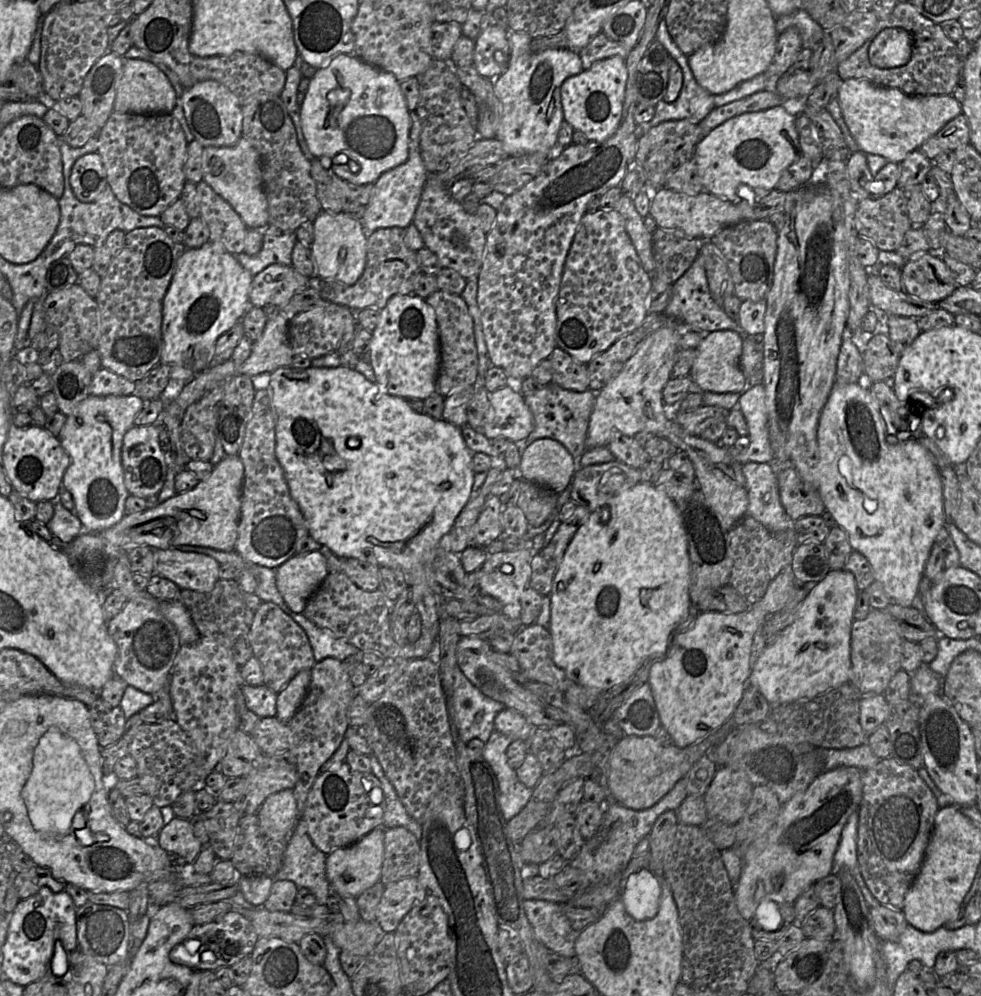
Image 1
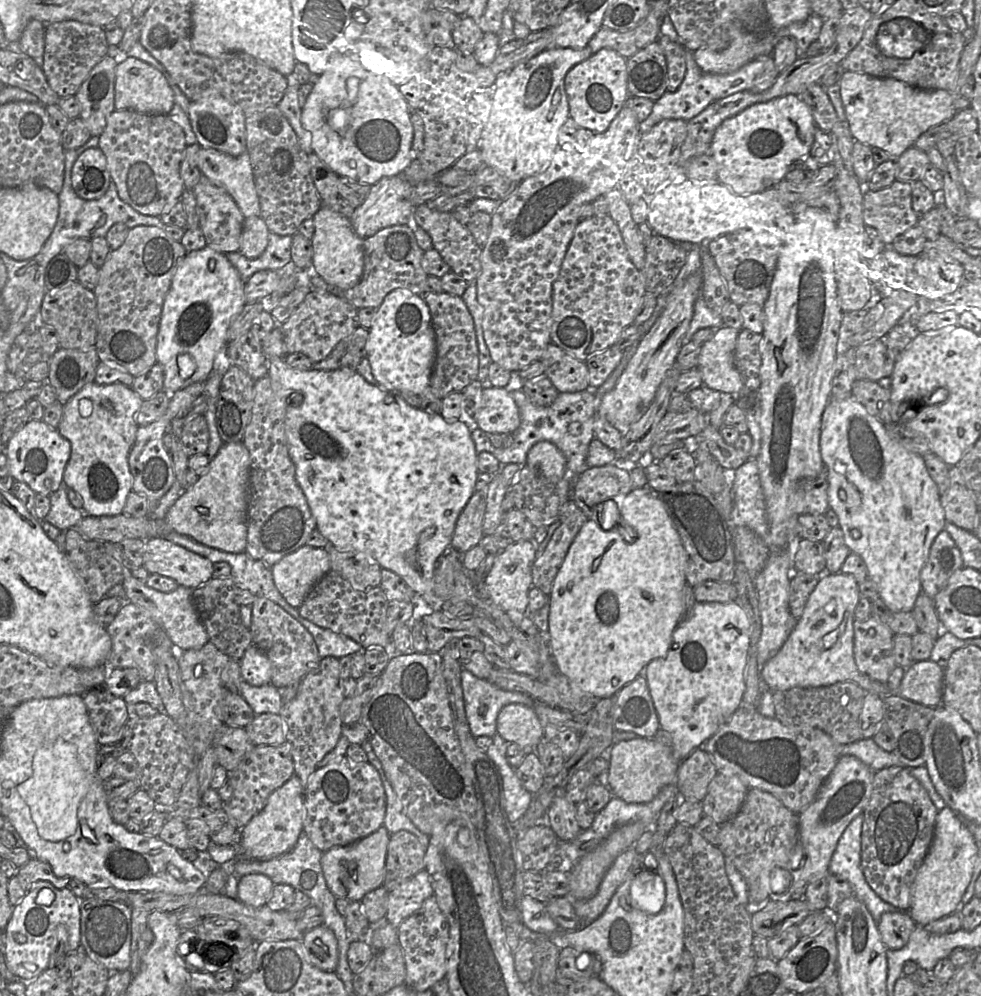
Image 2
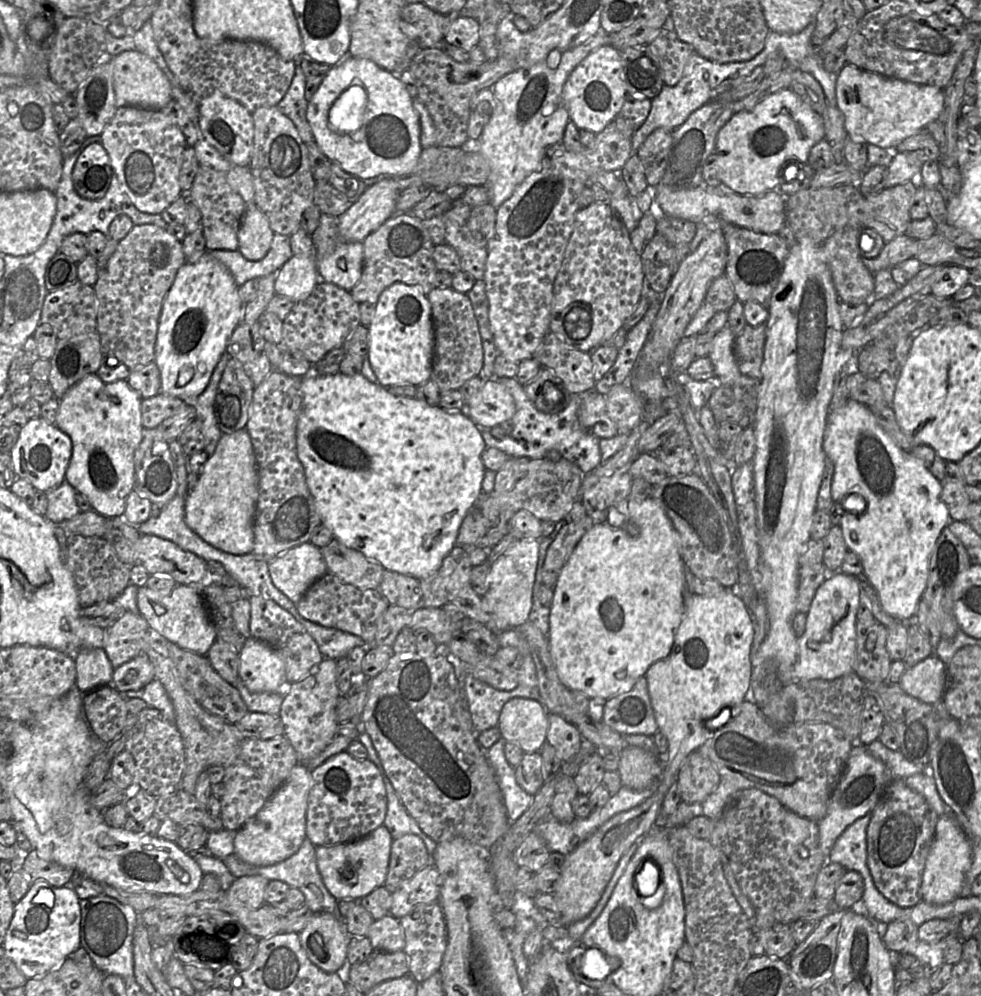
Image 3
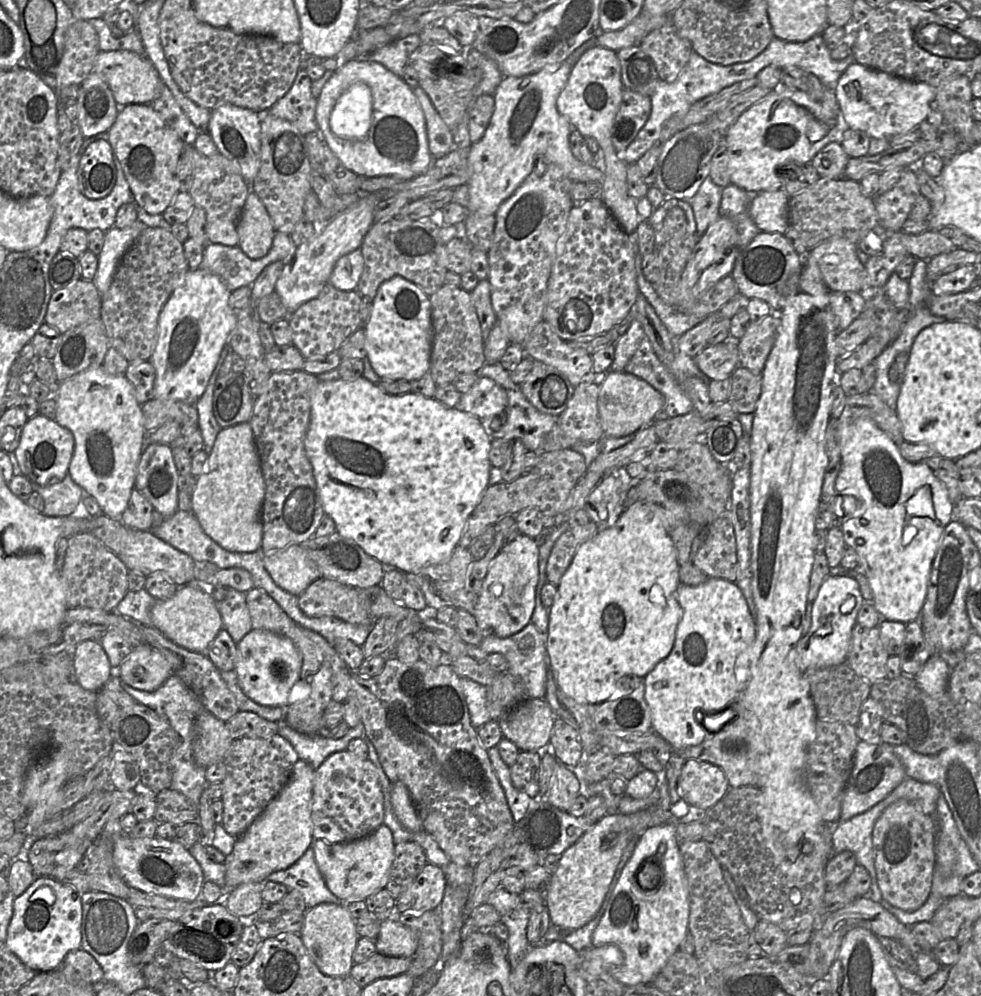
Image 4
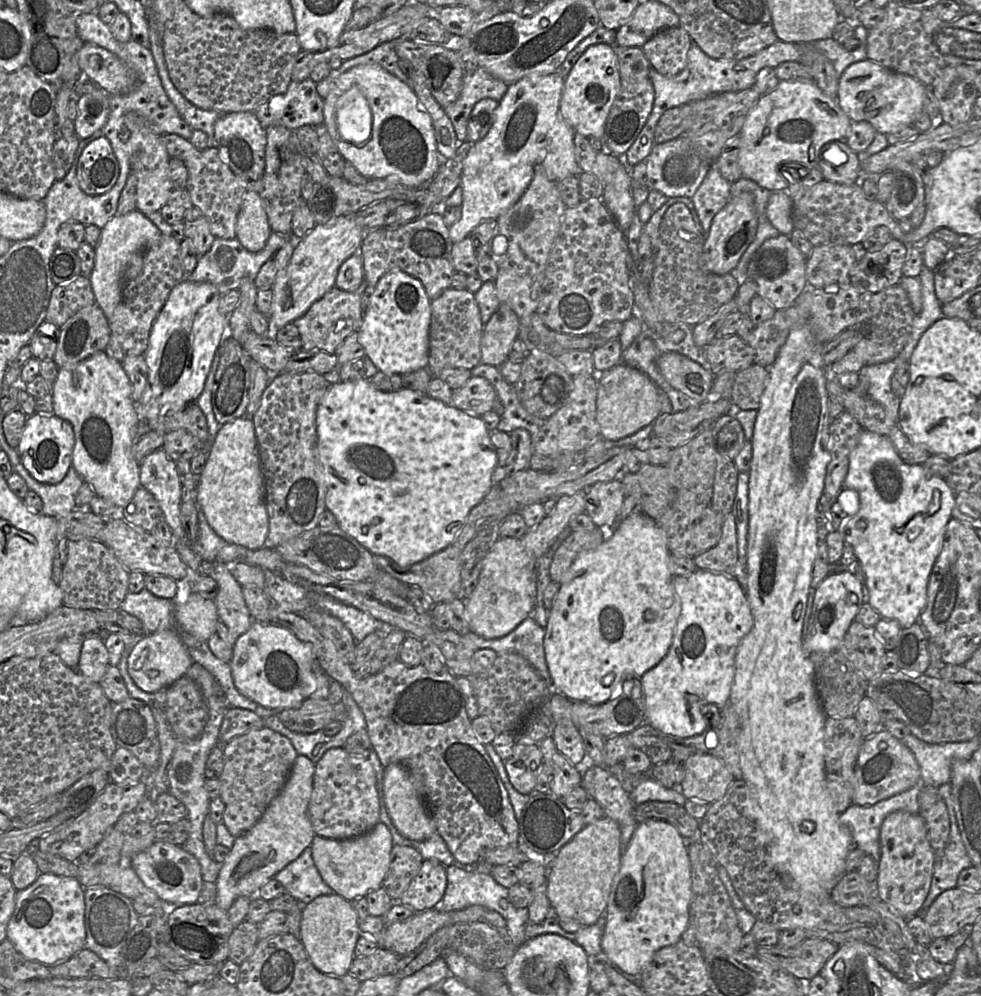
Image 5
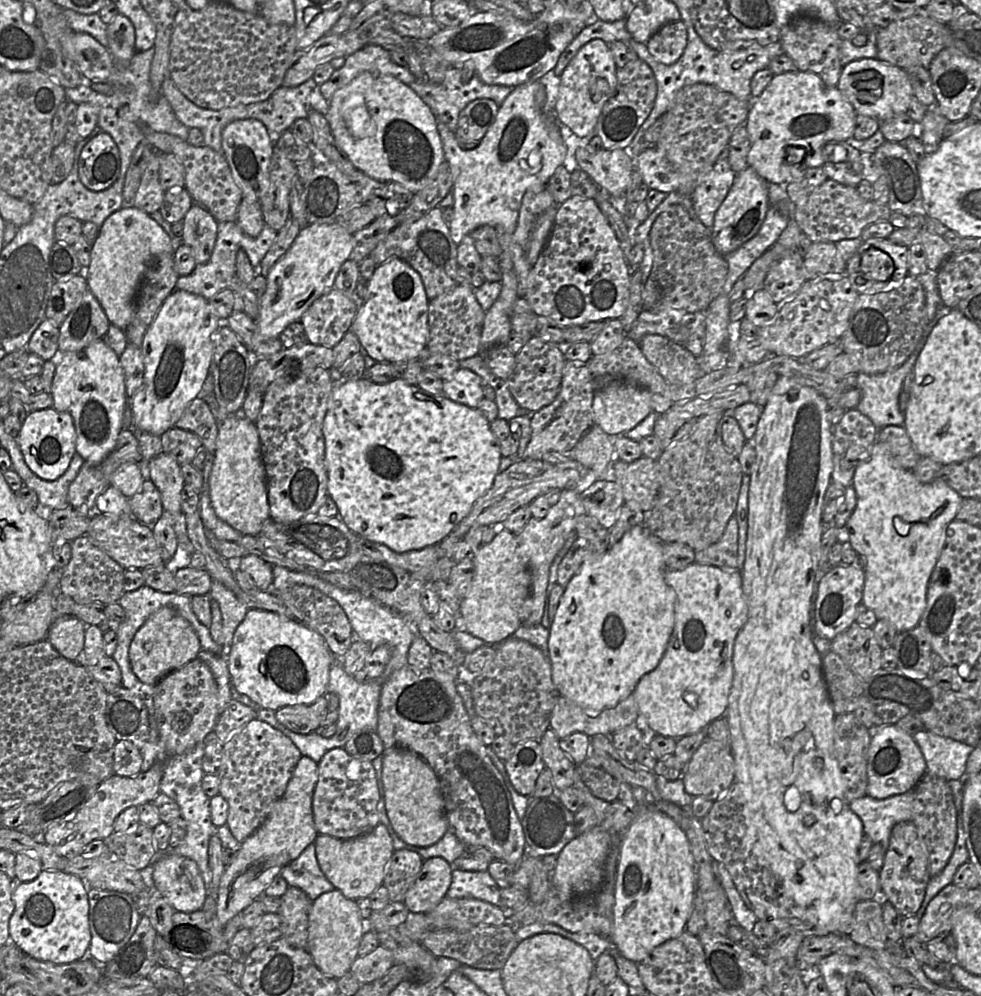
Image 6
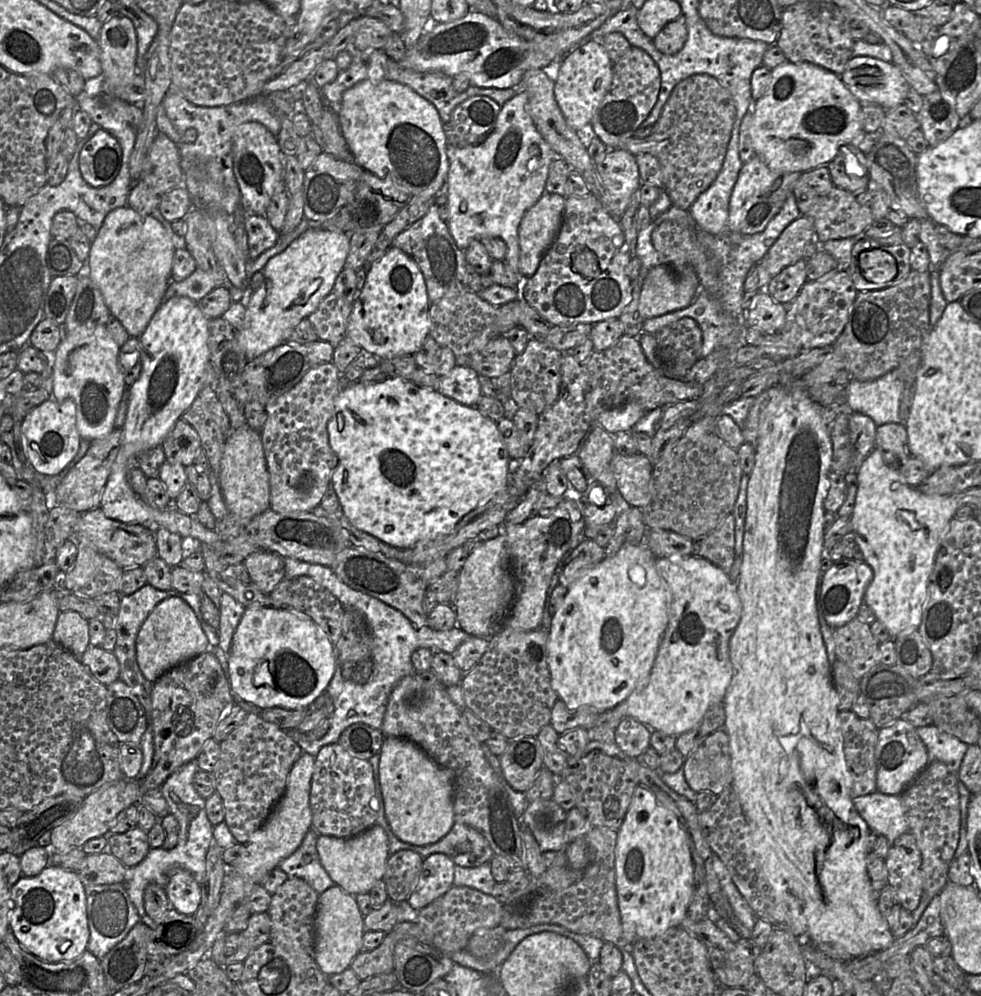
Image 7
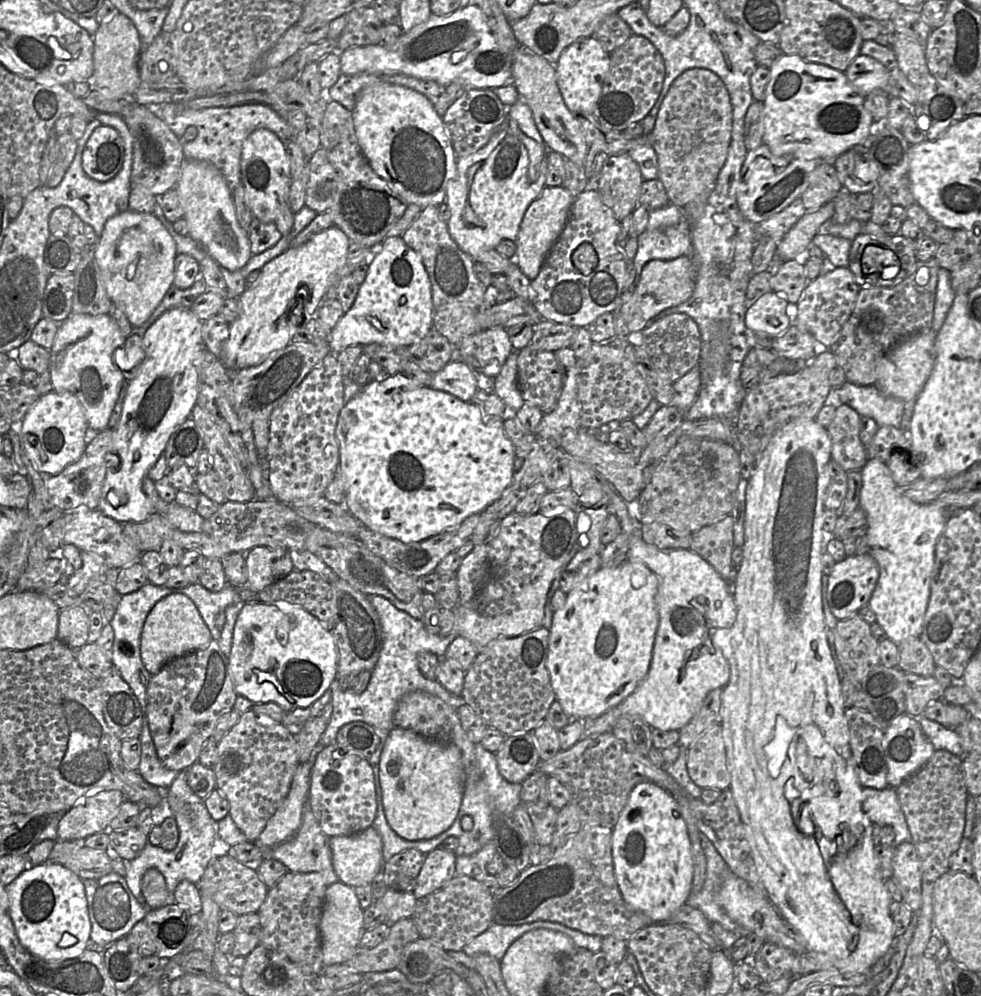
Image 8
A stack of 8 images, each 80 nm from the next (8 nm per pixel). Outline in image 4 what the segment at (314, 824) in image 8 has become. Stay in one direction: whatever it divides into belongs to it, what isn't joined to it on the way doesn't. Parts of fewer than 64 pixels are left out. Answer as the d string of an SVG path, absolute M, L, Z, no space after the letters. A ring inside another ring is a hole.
M312 846L294 864L271 873L267 880L283 884L288 891L300 892L307 908L321 903L342 903L326 886L315 862Z

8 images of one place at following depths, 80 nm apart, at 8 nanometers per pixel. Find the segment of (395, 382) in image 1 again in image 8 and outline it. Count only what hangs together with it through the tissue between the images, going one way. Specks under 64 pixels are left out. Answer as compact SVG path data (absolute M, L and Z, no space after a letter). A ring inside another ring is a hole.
M401 236L385 238L382 250L369 265L352 307L331 330L329 337L331 353L338 354L351 345L372 342L386 347L410 346L422 340L432 328L433 314L431 283L421 257L405 244Z

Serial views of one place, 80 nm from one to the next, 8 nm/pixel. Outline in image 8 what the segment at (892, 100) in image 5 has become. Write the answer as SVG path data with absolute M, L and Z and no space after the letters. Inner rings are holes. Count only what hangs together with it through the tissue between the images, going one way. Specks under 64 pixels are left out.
M859 54L844 72L852 86L863 96L875 89L890 94L890 70L870 56Z

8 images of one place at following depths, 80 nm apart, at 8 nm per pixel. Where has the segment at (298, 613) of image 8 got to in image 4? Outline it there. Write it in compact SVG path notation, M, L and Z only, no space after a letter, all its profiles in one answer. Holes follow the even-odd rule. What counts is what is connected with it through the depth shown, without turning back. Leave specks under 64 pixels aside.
M251 629L238 643L235 672L244 694L263 706L285 708L293 685L300 679L302 659L293 642L280 634Z

